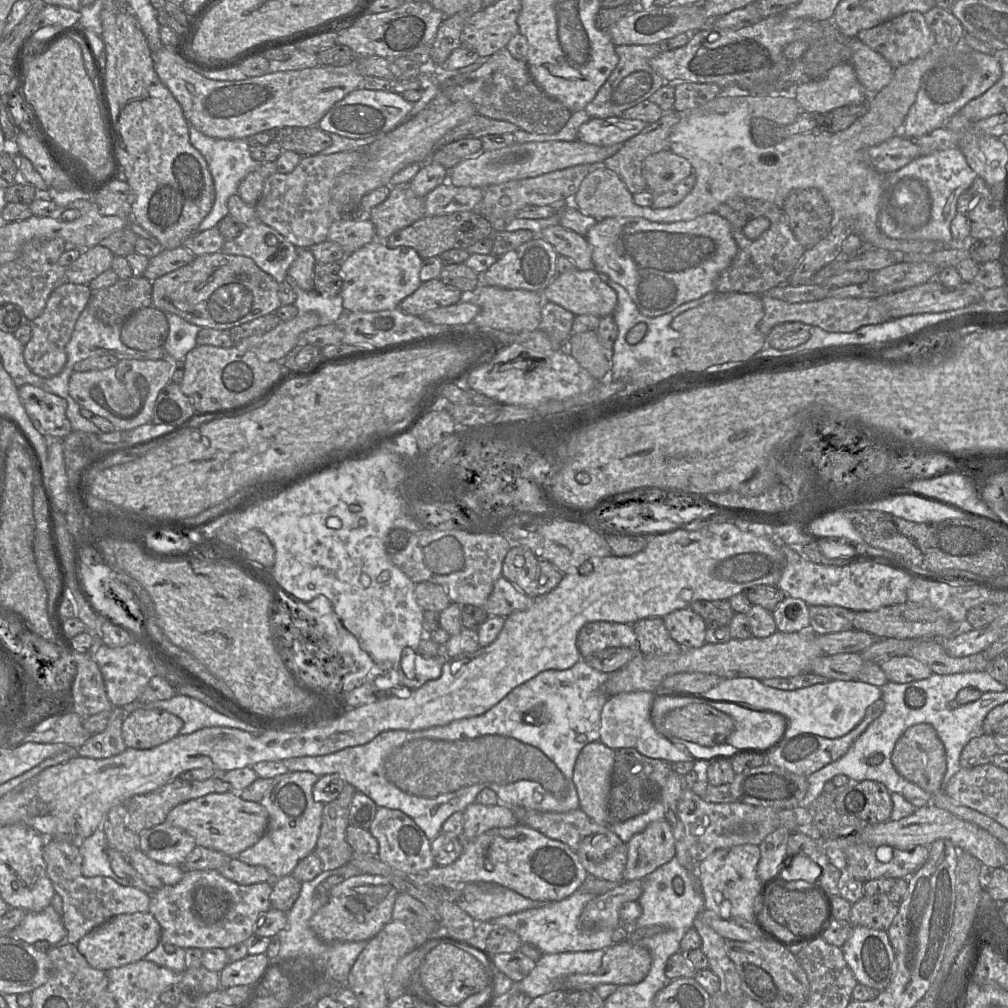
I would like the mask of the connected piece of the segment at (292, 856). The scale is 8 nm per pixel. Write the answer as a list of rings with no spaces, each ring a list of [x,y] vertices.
[[[309,771],[287,772],[272,778],[260,804],[268,812],[268,827],[260,840],[236,857],[250,865],[266,867],[273,879],[290,875],[298,862],[314,852],[322,824],[324,803],[313,799],[312,788],[319,776]]]

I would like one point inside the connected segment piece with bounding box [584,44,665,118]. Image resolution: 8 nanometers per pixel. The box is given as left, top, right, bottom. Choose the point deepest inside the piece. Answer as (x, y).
(633, 80)

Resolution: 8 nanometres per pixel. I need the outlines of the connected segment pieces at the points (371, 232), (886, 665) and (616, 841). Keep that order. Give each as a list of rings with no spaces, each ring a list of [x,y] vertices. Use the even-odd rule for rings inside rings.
[[[335,219],[329,229],[328,240],[339,244],[346,254],[351,254],[376,240],[376,231],[372,221],[363,219]]]
[[[910,655],[893,657],[880,664],[889,682],[904,684],[930,677],[932,670]]]
[[[610,827],[606,832],[595,833],[584,837],[576,852],[581,864],[590,877],[620,883],[623,880],[623,871],[627,862],[627,848]]]

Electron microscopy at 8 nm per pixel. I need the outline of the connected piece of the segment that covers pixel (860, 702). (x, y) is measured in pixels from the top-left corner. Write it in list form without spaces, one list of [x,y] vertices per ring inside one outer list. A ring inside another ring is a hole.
[[[755,678],[722,679],[721,682],[703,694],[689,694],[689,697],[705,698],[738,705],[752,711],[779,712],[788,721],[785,736],[791,741],[799,734],[814,734],[828,739],[840,738],[854,729],[864,718],[867,708],[881,699],[881,688],[858,680],[831,680],[825,684],[785,691],[763,685]]]

